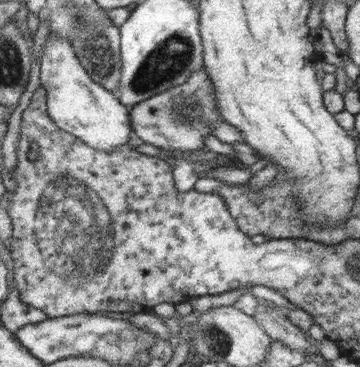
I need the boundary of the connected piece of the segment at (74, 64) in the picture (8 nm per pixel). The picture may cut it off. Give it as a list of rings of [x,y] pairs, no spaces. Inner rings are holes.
[[[48,35],[40,54],[40,81],[41,89],[47,95],[49,115],[61,129],[66,129],[90,146],[105,150],[107,153],[129,143],[129,135],[133,133],[129,120],[129,109],[119,99],[118,93],[103,87],[103,84],[90,76],[81,61],[78,49],[65,36]]]

